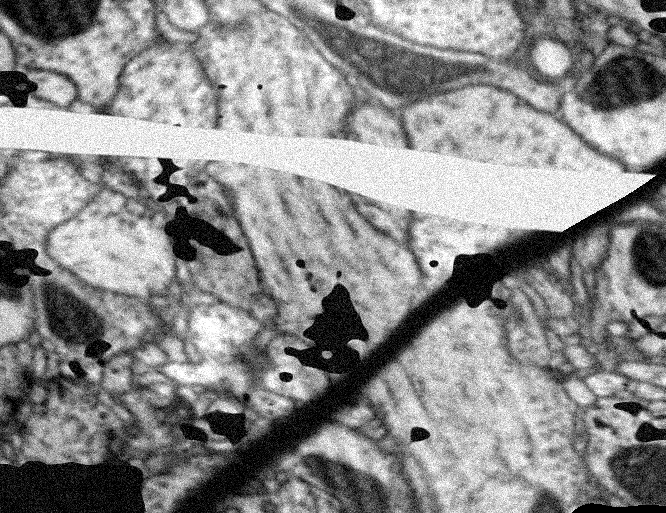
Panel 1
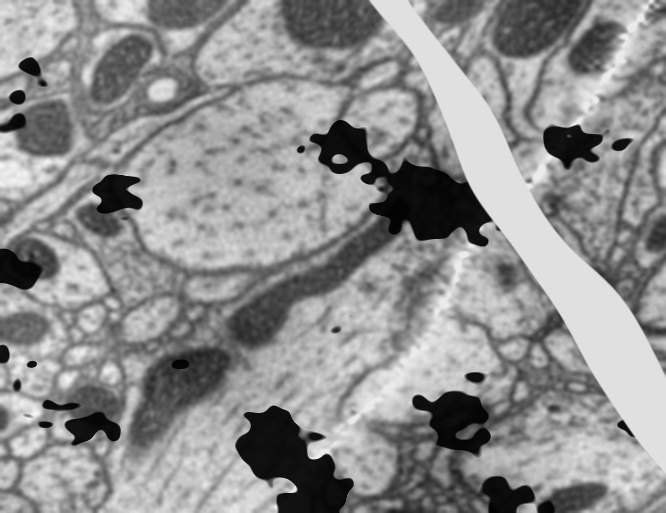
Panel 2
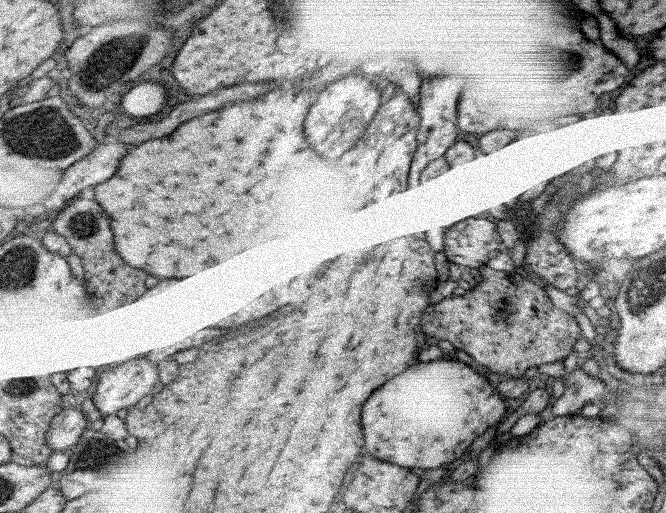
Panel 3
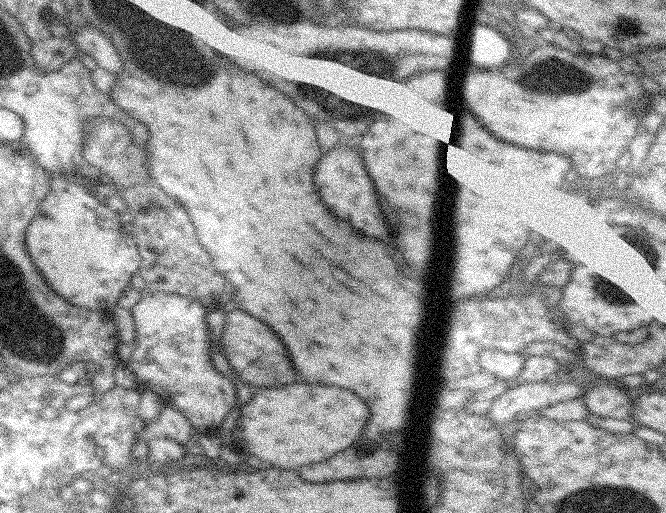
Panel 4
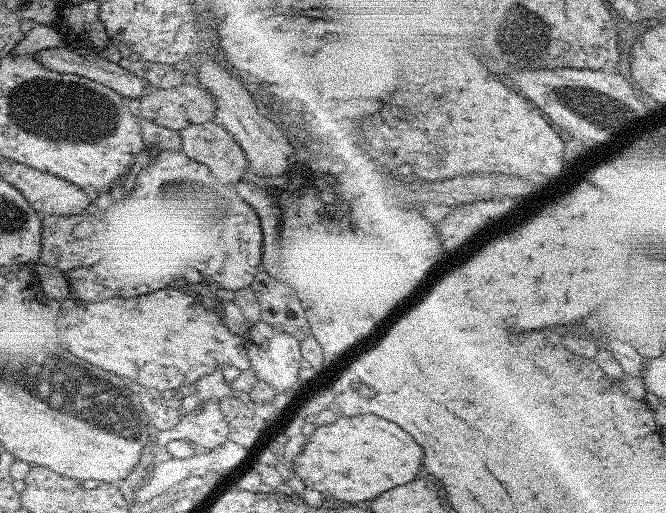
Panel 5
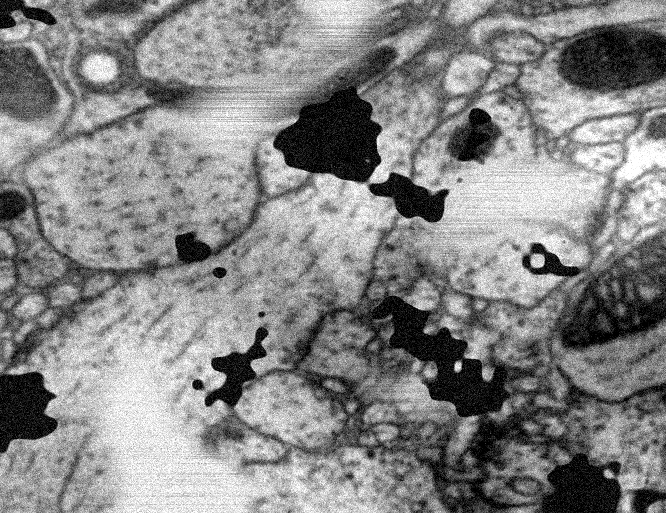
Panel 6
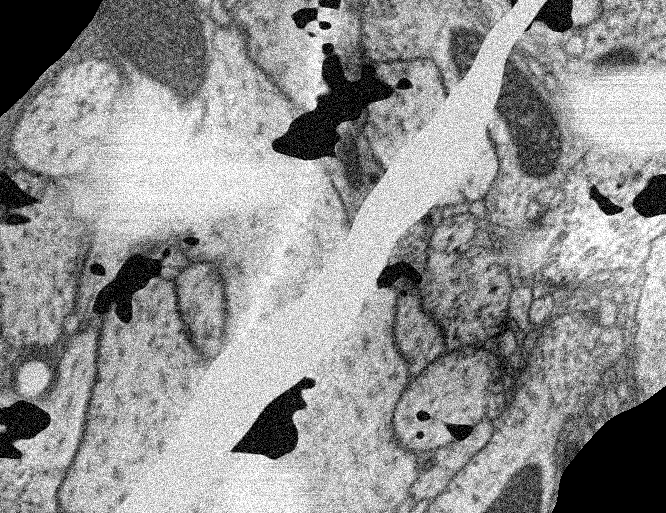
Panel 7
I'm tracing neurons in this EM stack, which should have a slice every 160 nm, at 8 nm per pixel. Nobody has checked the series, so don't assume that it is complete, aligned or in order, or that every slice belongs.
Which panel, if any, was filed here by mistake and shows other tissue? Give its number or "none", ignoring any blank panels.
none

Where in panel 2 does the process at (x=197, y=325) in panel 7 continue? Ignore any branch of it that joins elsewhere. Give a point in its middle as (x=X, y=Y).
(x=380, y=122)

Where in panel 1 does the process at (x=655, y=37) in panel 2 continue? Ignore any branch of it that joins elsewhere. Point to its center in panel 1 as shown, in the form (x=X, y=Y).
(x=163, y=102)

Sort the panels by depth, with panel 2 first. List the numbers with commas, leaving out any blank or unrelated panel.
2, 3, 5, 6, 1, 4, 7

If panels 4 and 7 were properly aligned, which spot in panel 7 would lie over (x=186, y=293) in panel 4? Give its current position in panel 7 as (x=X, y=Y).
(x=426, y=243)

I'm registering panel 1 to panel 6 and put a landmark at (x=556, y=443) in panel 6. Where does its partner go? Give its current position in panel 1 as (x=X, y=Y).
(x=33, y=416)

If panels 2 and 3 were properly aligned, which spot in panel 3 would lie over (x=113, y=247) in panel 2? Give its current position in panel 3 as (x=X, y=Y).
(x=103, y=253)

